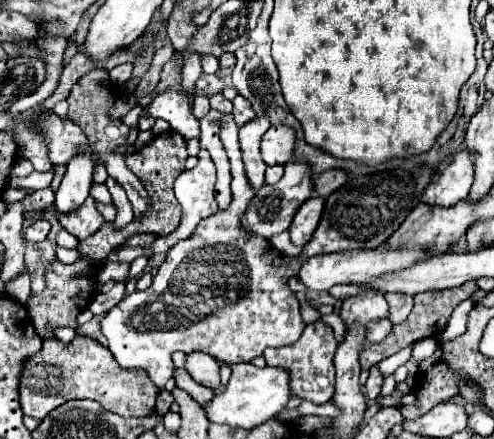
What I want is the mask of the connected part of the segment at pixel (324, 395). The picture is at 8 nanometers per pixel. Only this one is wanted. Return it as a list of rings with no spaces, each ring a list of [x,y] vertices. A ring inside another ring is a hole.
[[[316,321],[312,325],[306,325],[300,339],[288,347],[278,347],[264,351],[266,363],[274,367],[284,367],[292,375],[292,391],[296,397],[302,397],[306,401],[312,401],[316,405],[322,405],[332,399],[334,395],[334,351],[338,343],[334,339],[334,331],[330,325]]]

